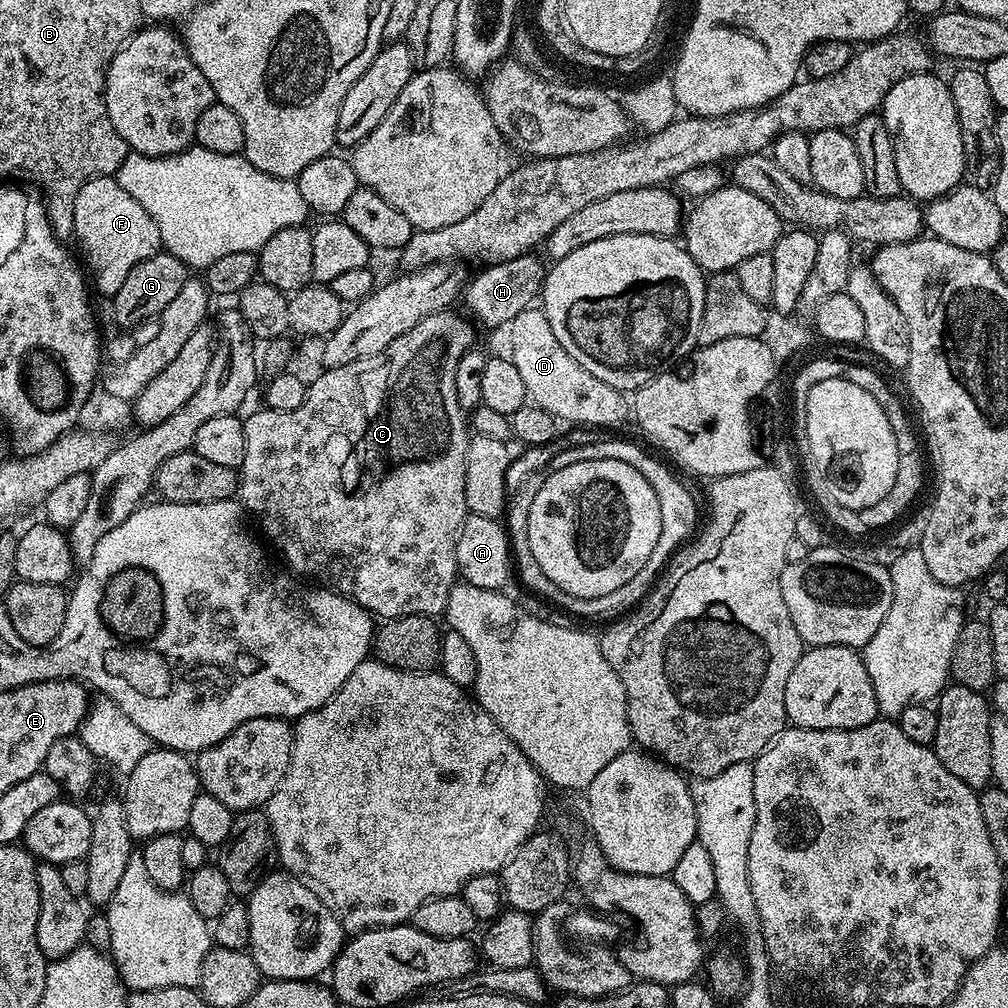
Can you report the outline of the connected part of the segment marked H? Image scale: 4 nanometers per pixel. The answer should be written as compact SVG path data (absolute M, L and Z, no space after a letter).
M525 254L518 258L504 260L501 264L489 264L481 267L476 277L467 281L462 293L462 304L468 307L467 315L477 325L485 324L488 328L500 328L512 323L522 310L533 307L532 300L541 295L544 278L546 275L546 264L536 257L536 254Z

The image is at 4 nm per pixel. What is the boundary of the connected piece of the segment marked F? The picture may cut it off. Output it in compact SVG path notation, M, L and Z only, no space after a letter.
M96 176L79 188L74 202L73 235L87 257L89 268L94 272L93 287L96 286L108 298L122 288L130 270L138 262L152 257L162 248L157 224L146 213L145 208L131 198L112 176Z

